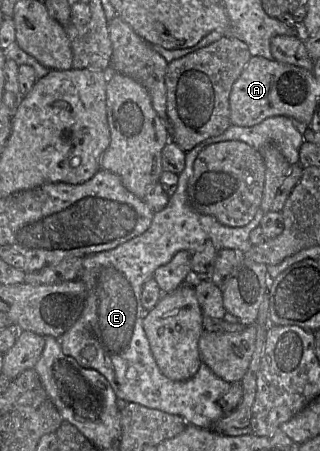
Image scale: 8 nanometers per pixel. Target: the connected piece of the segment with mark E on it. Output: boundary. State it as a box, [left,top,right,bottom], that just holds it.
[60,117,304,429]

